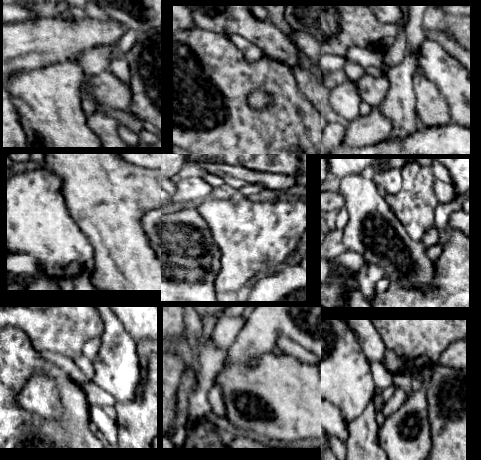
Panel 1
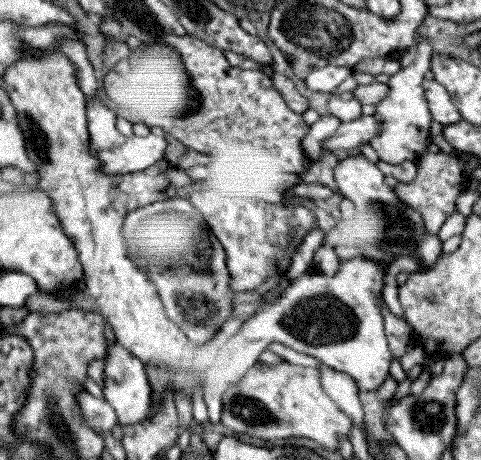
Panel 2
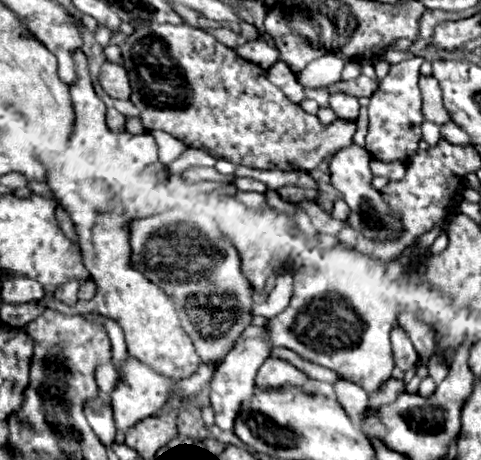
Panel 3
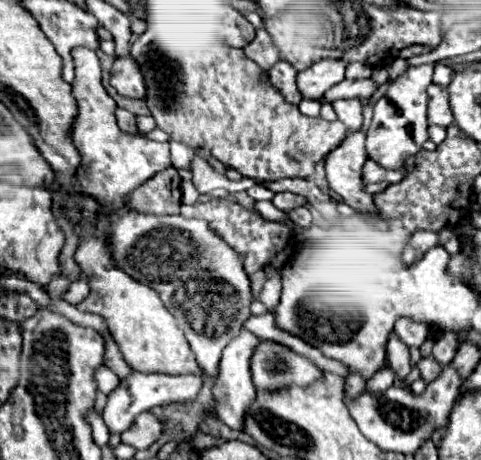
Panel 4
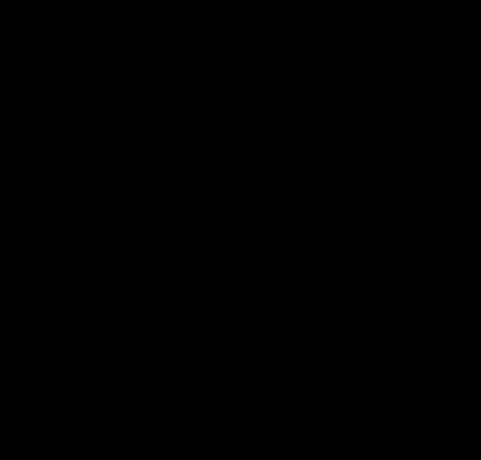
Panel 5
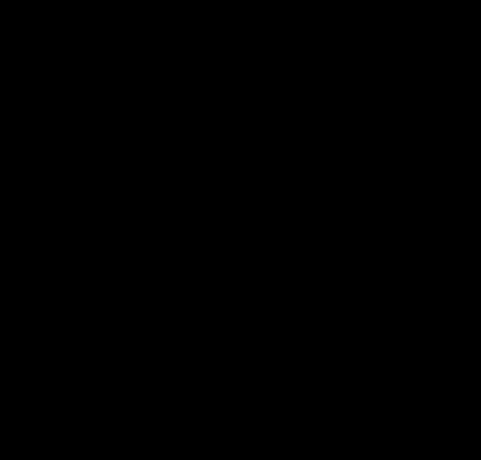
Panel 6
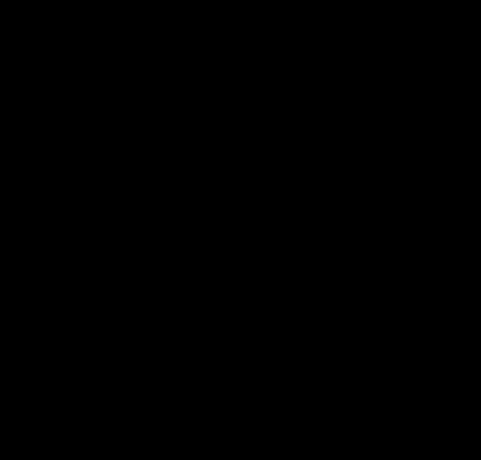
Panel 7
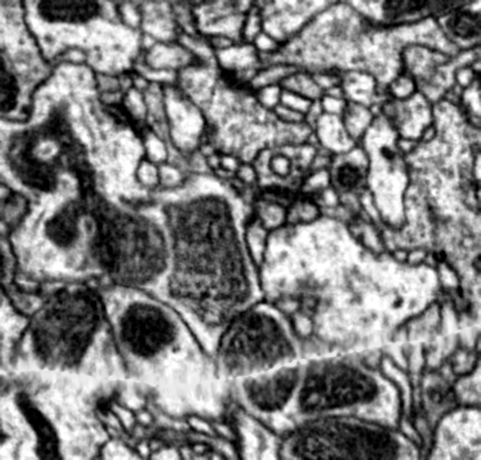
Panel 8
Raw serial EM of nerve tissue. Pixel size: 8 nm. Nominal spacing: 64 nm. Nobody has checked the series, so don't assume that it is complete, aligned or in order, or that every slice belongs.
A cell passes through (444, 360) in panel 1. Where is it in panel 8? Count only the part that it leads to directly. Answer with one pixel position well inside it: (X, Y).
(463, 362)

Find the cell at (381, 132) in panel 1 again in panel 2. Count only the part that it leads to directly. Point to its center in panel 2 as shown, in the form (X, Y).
(353, 133)

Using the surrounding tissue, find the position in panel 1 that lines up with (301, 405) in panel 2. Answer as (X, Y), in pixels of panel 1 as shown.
(315, 411)

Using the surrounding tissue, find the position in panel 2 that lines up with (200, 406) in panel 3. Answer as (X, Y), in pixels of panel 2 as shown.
(195, 406)

